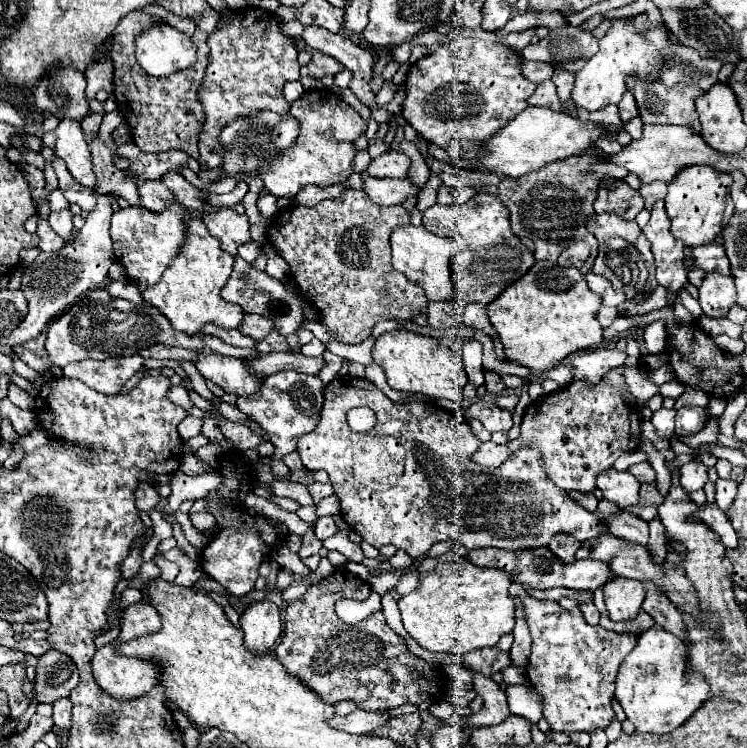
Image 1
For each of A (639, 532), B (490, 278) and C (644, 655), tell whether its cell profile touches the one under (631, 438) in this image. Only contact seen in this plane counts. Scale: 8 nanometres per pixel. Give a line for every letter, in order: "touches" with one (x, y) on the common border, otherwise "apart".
A: apart
B: apart
C: apart

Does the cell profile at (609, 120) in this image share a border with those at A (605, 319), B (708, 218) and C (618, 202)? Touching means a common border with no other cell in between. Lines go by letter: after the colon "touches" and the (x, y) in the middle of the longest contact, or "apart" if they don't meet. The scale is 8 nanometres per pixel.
A: apart
B: apart
C: apart

